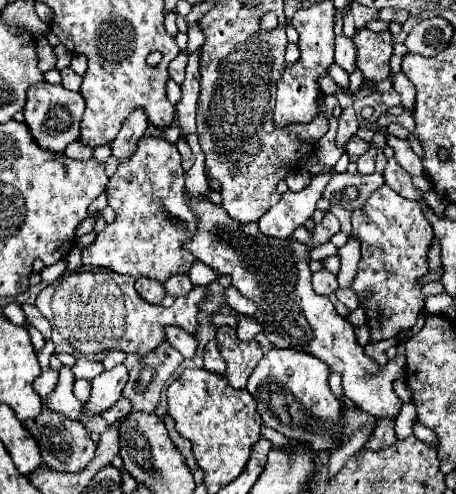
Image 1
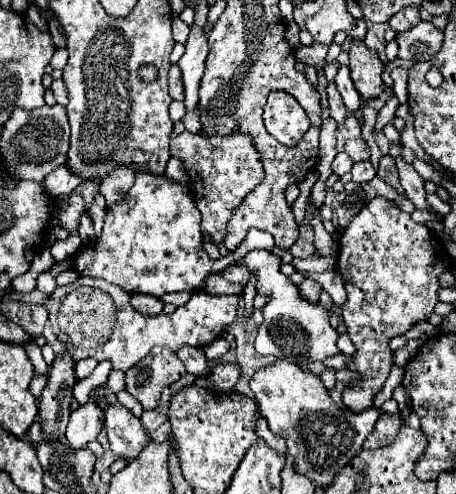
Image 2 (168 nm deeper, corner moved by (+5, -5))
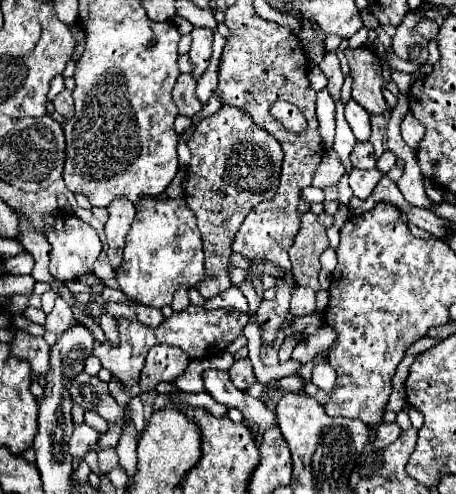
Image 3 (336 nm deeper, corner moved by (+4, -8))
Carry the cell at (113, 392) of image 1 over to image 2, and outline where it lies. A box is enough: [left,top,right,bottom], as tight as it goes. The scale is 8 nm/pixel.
[67,399,105,449]

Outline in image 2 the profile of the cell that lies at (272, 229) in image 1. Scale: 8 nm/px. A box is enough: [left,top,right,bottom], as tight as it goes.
[73,169,275,297]

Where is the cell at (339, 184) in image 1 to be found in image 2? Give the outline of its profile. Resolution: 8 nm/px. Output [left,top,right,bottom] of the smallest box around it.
[331,177,415,227]

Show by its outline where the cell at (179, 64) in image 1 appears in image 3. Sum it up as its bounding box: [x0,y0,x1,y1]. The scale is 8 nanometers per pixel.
[174,74,204,118]

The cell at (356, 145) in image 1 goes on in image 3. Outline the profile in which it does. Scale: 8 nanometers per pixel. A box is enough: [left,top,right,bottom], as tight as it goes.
[350,142,376,168]

